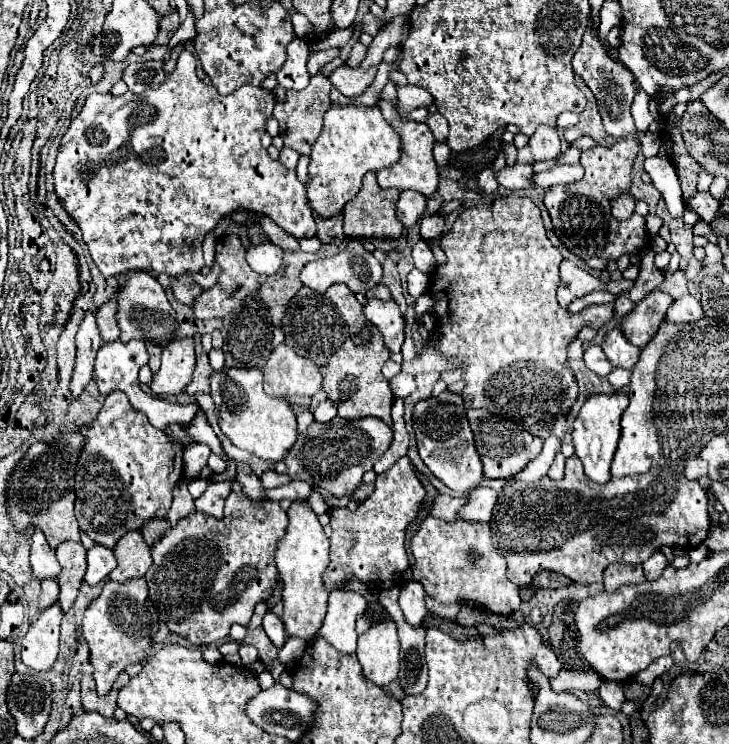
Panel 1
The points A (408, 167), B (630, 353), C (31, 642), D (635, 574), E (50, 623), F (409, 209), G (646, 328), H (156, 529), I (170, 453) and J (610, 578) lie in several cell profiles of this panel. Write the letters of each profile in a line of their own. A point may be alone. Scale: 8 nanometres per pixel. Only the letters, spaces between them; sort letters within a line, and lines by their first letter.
A
B
C E
D J
F
G
H
I

